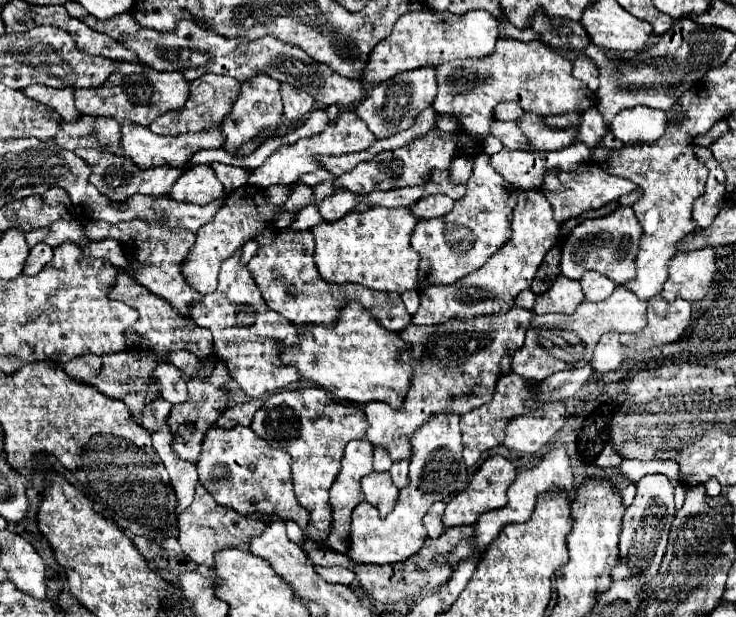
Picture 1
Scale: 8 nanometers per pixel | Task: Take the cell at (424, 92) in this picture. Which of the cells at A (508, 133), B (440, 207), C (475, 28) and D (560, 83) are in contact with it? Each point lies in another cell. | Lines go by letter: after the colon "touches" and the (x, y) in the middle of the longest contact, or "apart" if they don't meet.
A: apart
B: apart
C: touches (406, 71)
D: touches (437, 86)

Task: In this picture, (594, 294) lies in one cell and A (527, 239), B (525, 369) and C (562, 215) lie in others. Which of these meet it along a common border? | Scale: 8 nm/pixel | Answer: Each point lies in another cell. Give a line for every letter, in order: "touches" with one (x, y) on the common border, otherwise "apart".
A: apart
B: touches (601, 300)
C: apart

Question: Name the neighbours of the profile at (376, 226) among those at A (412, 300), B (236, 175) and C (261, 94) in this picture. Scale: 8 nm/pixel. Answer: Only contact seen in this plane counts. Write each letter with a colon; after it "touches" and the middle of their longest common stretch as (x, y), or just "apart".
A: touches (409, 290)
B: apart
C: apart

